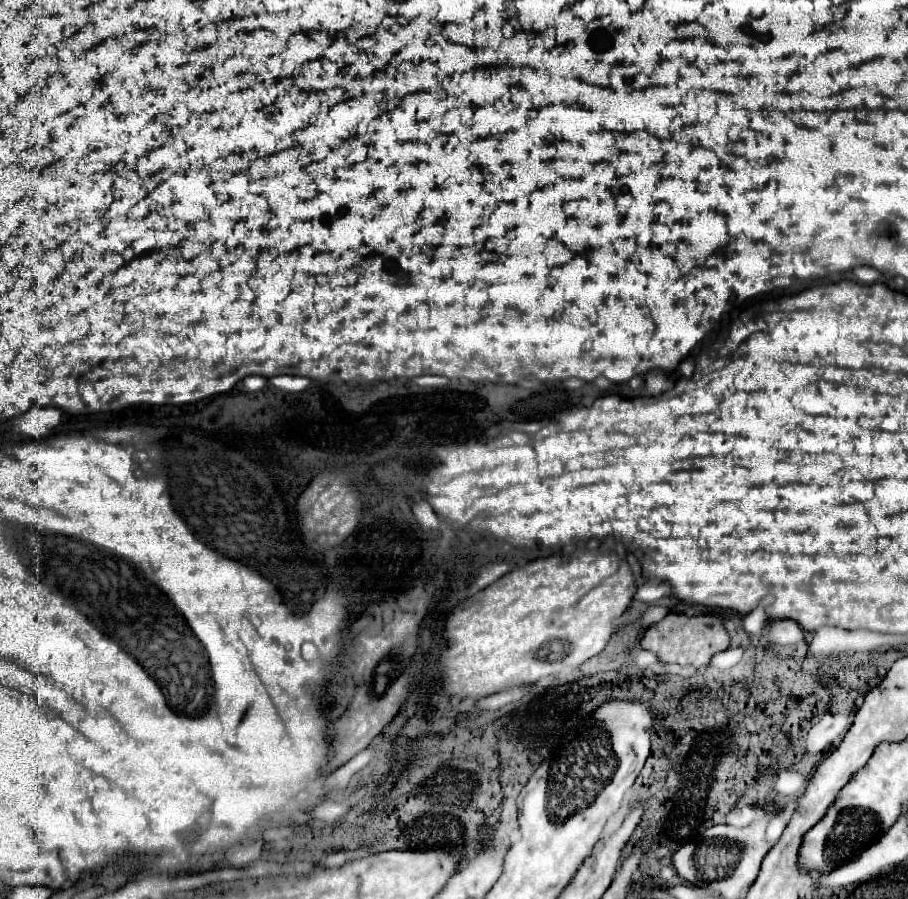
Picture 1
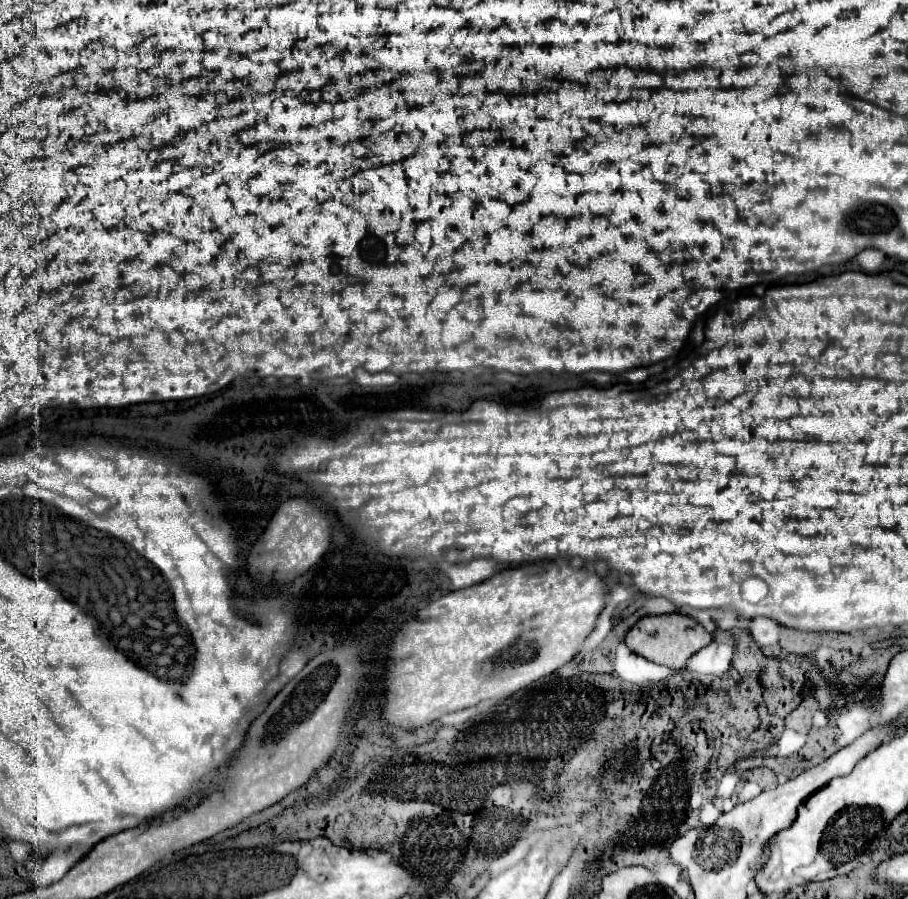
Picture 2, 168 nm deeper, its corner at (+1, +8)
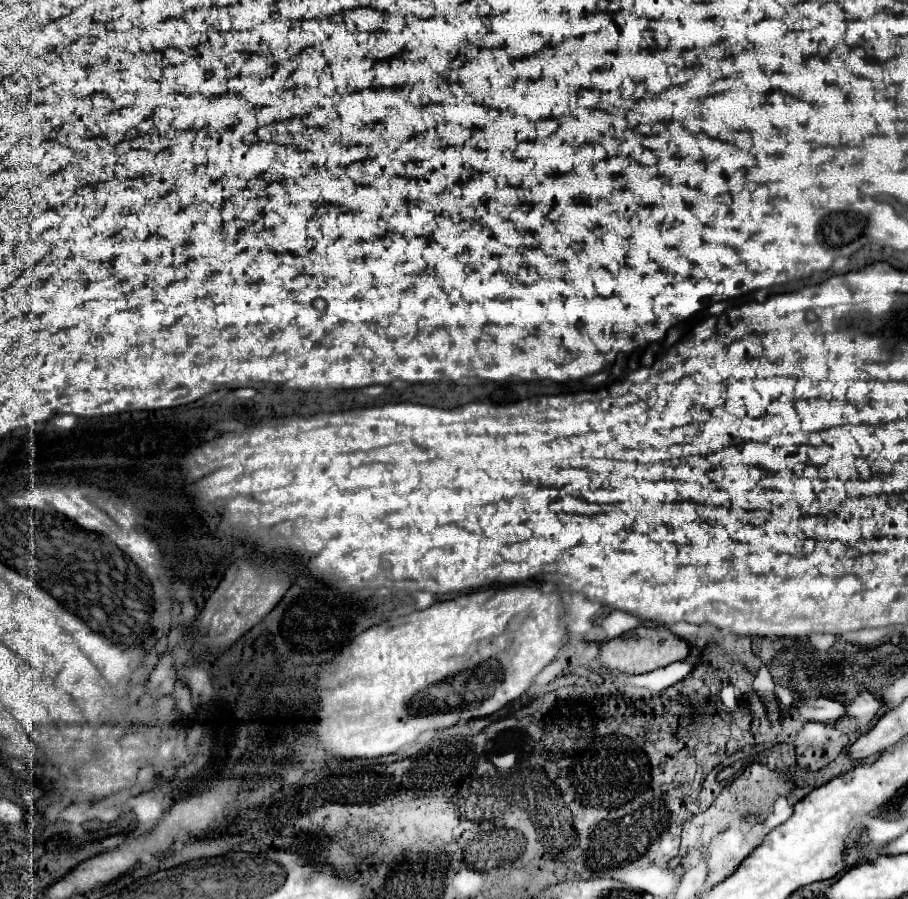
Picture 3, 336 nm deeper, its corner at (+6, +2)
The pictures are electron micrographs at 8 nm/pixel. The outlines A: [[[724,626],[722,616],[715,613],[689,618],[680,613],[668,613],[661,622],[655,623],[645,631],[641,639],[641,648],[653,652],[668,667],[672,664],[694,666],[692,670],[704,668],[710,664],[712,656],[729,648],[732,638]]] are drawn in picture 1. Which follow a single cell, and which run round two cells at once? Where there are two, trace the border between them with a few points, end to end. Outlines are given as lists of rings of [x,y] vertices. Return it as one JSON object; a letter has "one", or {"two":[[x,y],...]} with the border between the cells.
{"A":"one"}

